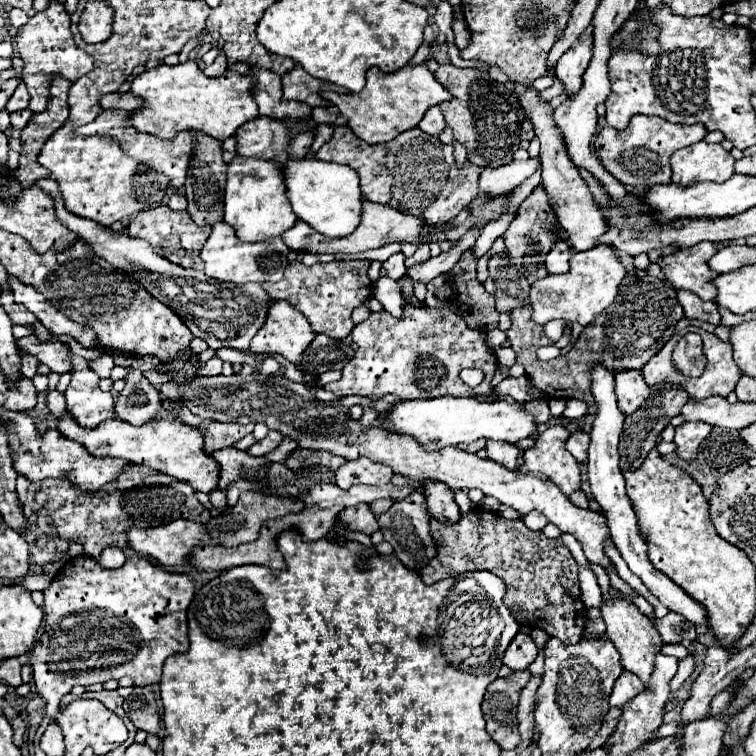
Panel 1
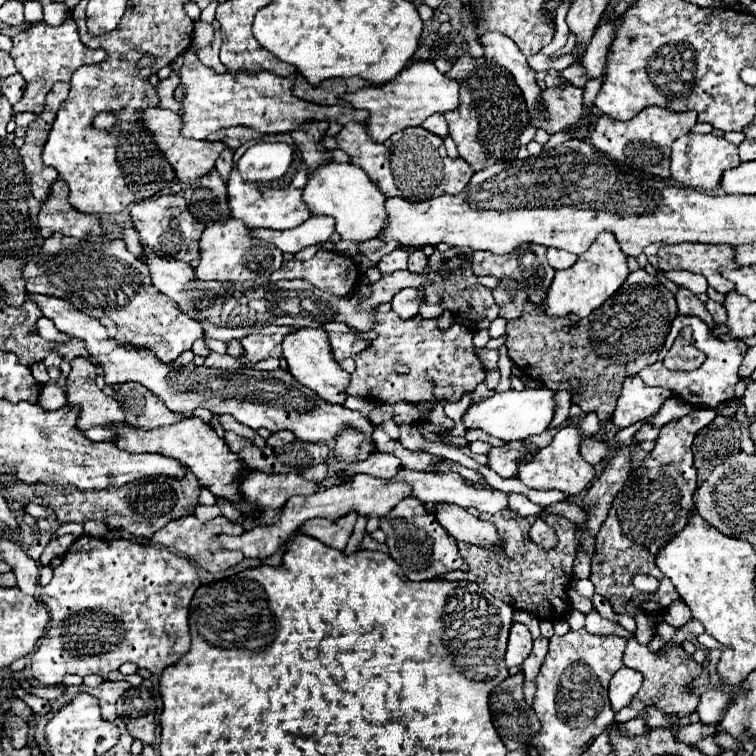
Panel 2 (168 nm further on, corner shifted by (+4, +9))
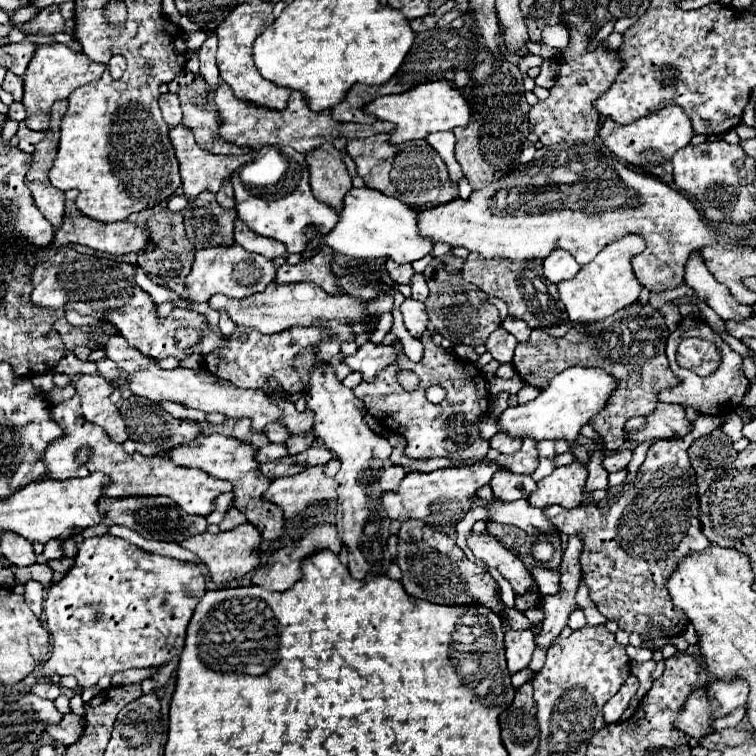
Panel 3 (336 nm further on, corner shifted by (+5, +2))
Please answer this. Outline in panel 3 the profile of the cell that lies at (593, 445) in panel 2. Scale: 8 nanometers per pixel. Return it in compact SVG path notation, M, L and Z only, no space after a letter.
M623 448L623 450L617 450L613 454L605 454L603 456L603 466L605 466L607 472L617 472L617 470L625 468L629 464L629 460L631 460L631 450Z

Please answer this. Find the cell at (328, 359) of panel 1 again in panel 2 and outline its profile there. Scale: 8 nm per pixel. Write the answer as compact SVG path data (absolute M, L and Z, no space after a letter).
M350 331L350 333L330 333L330 345L332 345L334 359L340 363L340 361L344 361L346 357L358 355L358 353L362 353L364 349L368 349L370 341L360 339L358 333Z

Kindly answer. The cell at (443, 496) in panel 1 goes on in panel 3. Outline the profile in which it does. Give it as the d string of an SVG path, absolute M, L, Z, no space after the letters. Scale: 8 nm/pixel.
M469 532L467 544L481 562L497 568L511 582L515 592L527 592L535 584L523 562L511 550L507 550L495 536Z

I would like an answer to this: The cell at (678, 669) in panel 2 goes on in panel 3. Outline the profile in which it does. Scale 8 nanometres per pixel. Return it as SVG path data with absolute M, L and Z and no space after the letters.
M697 688L687 698L687 704L683 704L683 708L679 708L675 728L679 728L681 732L693 736L695 740L699 740L707 732L711 732L711 728L709 728L711 708L713 708L713 704L707 700L705 688Z

